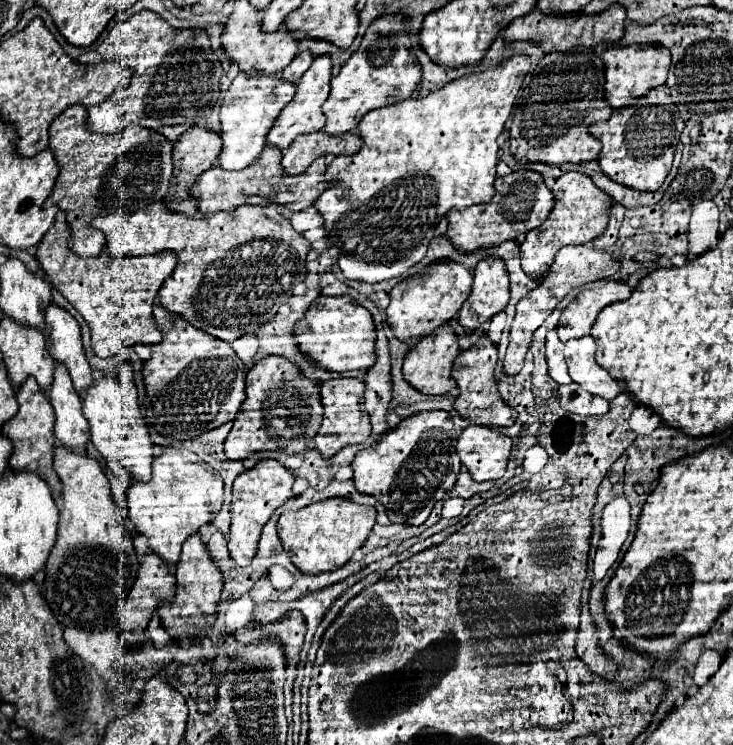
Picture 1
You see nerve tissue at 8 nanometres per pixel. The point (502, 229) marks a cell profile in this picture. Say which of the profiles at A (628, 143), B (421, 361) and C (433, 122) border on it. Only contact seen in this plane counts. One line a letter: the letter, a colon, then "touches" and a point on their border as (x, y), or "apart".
A: apart
B: apart
C: touches (476, 204)

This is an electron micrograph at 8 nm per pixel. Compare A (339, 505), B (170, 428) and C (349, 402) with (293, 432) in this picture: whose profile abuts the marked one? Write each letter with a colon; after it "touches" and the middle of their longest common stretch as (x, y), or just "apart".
A: apart
B: touches (244, 398)
C: touches (322, 415)

